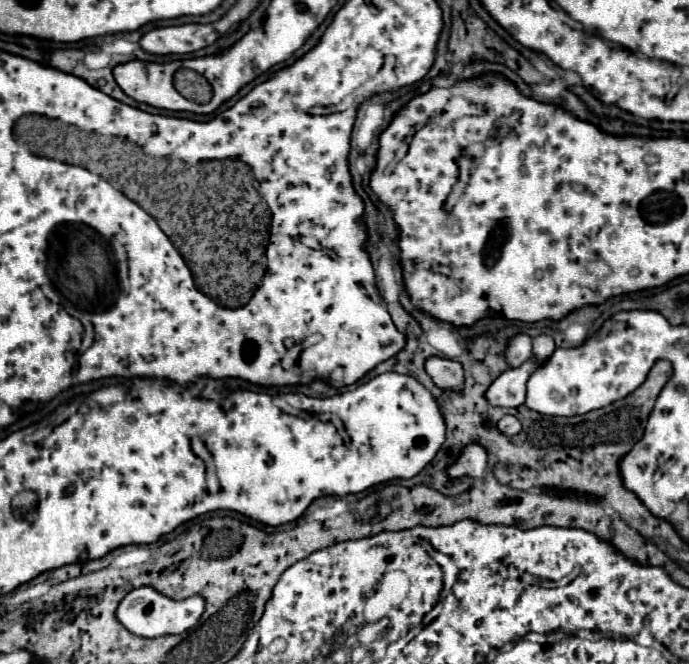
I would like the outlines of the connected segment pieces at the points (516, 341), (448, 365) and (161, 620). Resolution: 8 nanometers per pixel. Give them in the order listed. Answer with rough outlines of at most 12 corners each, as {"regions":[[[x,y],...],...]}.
{"regions":[[[516,335],[506,351],[510,367],[518,367],[530,357],[532,339]],[[430,357],[428,375],[436,387],[462,393],[458,361]],[[150,585],[132,589],[116,619],[128,631],[186,631],[200,595],[176,601]]]}

